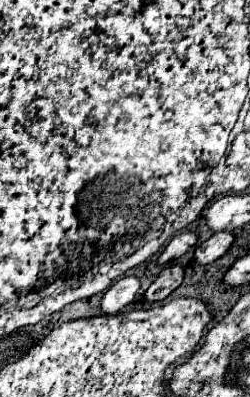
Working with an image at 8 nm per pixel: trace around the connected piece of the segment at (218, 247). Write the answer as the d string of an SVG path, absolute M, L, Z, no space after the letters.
M220 231L220 233L214 233L208 241L204 241L202 245L196 247L196 253L194 253L194 261L200 263L200 265L206 265L206 263L212 263L216 259L220 259L222 255L228 253L230 245L234 243L234 233L230 231Z

